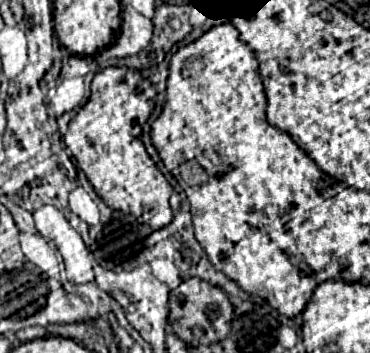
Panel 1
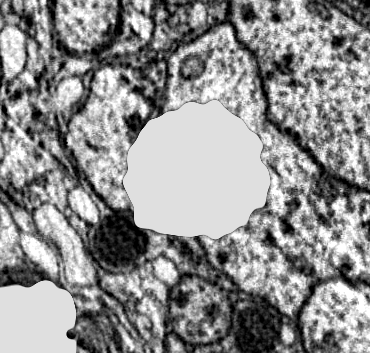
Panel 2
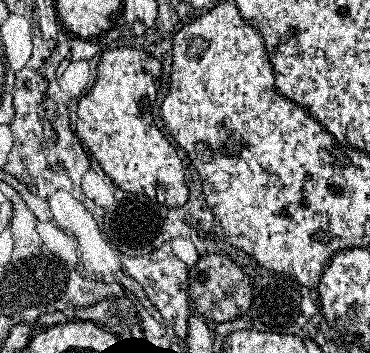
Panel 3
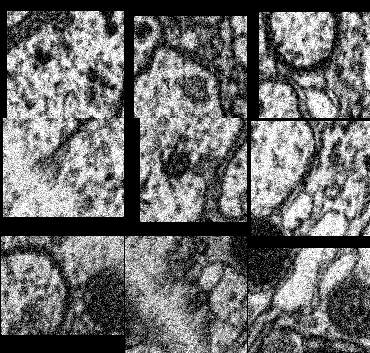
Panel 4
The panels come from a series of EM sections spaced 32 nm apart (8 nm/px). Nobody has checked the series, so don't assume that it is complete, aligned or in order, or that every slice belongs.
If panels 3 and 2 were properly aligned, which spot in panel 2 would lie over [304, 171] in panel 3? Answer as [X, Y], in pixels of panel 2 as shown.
[290, 198]

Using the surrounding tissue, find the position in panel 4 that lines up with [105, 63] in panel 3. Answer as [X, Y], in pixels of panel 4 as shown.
[289, 96]

